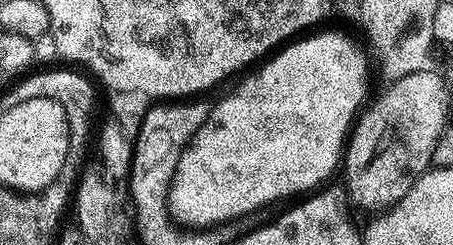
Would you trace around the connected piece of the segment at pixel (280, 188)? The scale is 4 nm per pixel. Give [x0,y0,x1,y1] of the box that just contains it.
[168,33,372,227]

